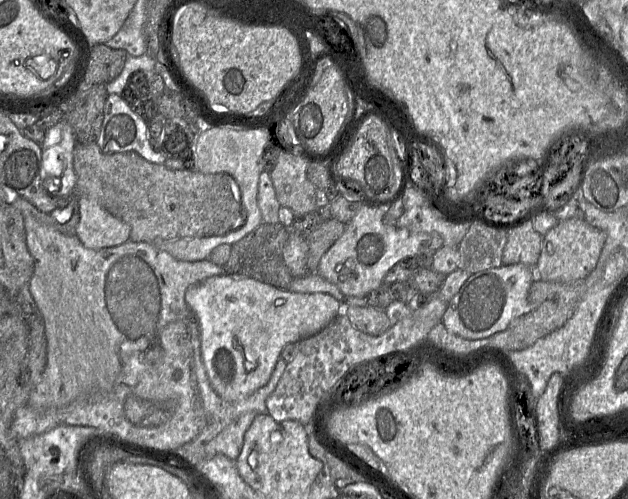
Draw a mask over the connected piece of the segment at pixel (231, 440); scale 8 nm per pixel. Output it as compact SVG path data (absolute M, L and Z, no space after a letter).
M243 413L236 422L227 426L209 441L206 444L206 461L217 454L223 454L235 461L241 452L244 435L256 414L258 413Z

